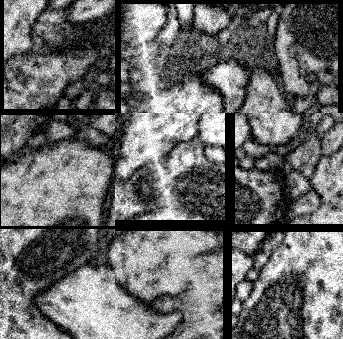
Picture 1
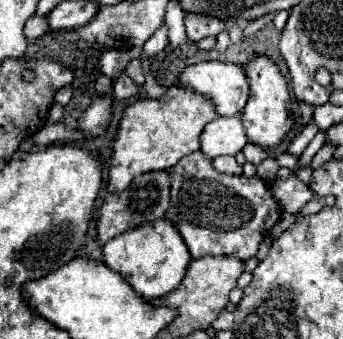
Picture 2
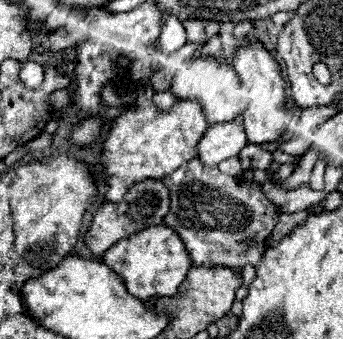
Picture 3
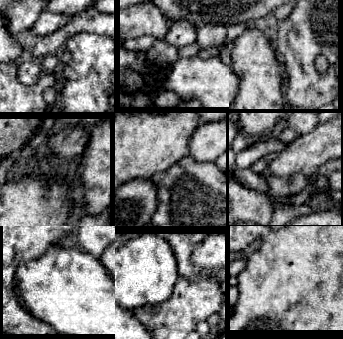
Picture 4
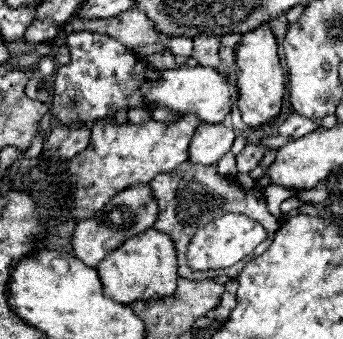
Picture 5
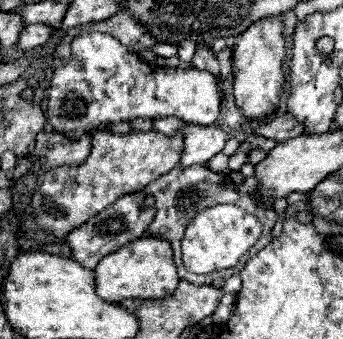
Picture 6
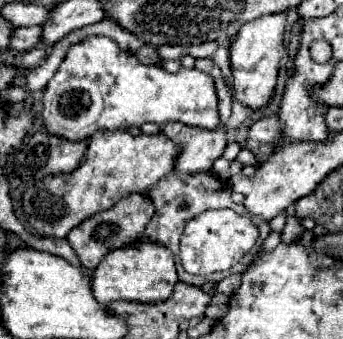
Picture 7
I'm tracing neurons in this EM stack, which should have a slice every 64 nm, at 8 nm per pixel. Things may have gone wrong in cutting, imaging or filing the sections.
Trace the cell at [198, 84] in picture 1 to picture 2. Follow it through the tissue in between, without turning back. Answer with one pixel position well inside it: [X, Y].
[154, 135]

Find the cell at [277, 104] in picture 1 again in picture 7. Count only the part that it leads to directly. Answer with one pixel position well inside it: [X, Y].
[256, 53]

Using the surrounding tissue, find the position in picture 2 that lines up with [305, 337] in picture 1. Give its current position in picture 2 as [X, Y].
[303, 337]

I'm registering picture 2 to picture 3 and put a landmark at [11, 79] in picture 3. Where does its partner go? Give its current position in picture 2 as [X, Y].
[8, 80]

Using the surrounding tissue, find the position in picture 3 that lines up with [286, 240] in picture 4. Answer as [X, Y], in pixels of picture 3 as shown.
[286, 252]

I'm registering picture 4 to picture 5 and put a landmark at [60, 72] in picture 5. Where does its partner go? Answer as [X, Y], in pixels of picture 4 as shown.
[60, 70]

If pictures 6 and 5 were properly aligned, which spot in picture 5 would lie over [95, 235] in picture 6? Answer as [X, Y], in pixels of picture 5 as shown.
[96, 232]

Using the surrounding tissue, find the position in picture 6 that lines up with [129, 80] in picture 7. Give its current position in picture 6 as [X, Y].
[130, 81]

